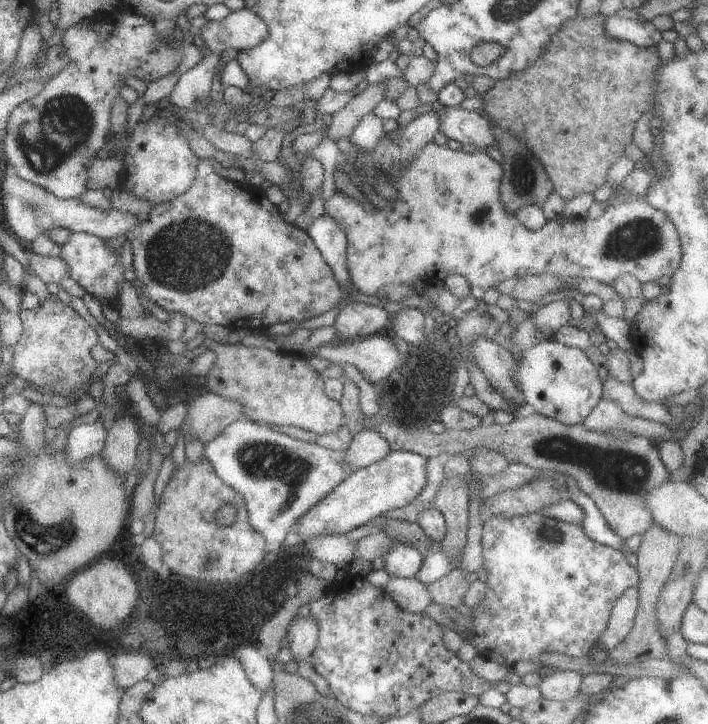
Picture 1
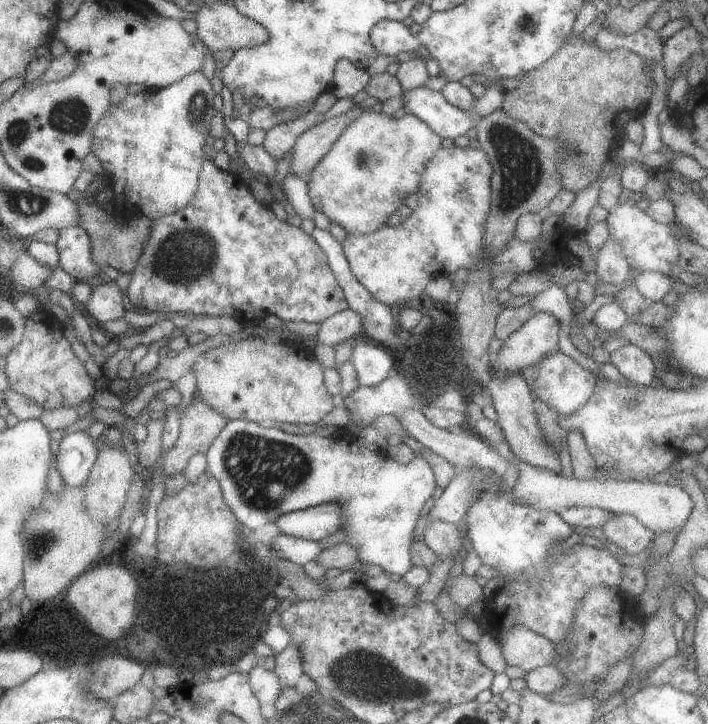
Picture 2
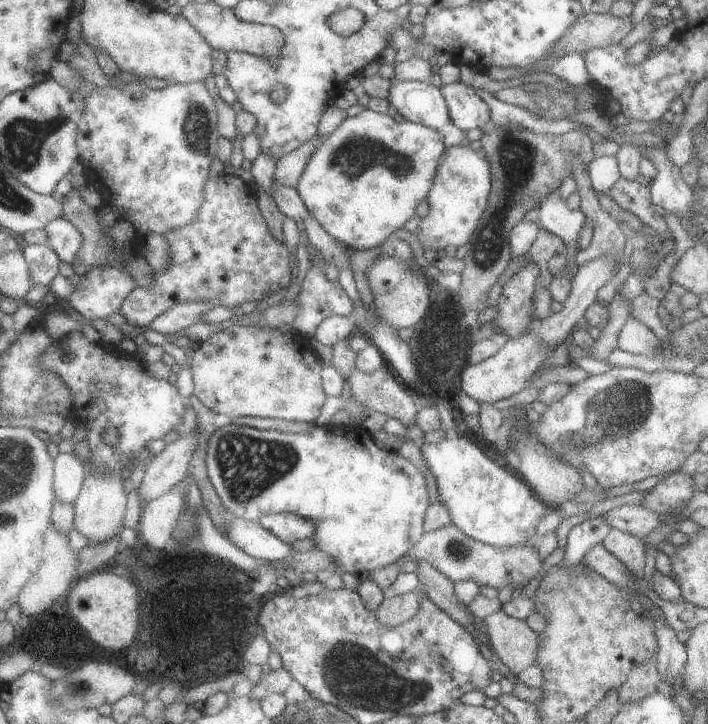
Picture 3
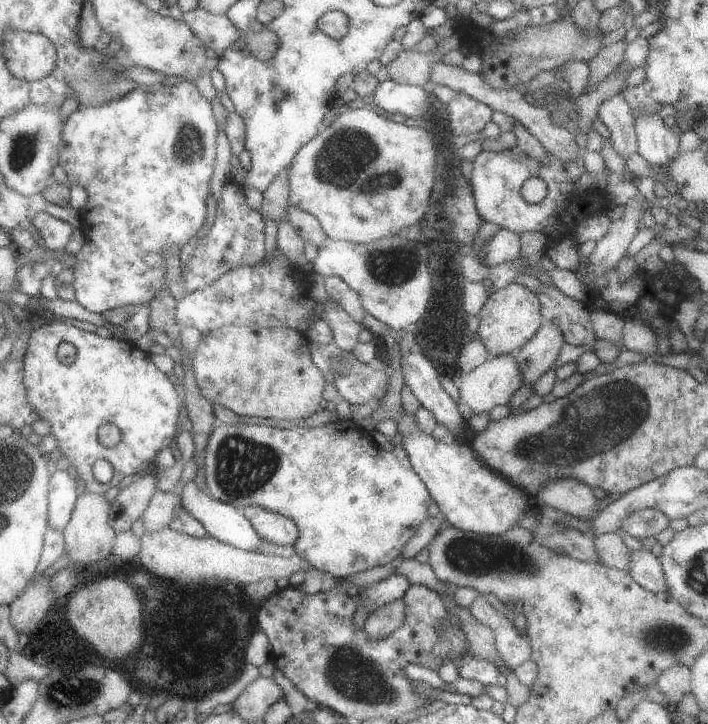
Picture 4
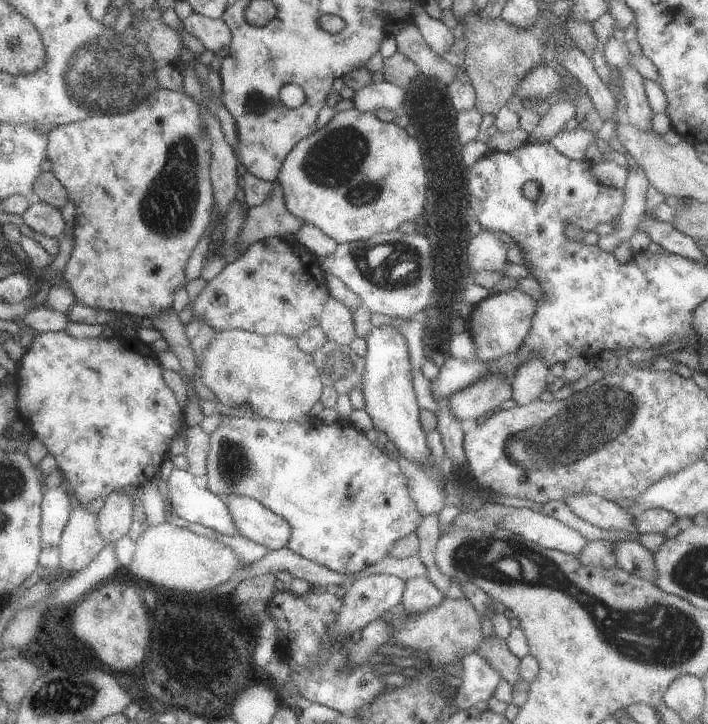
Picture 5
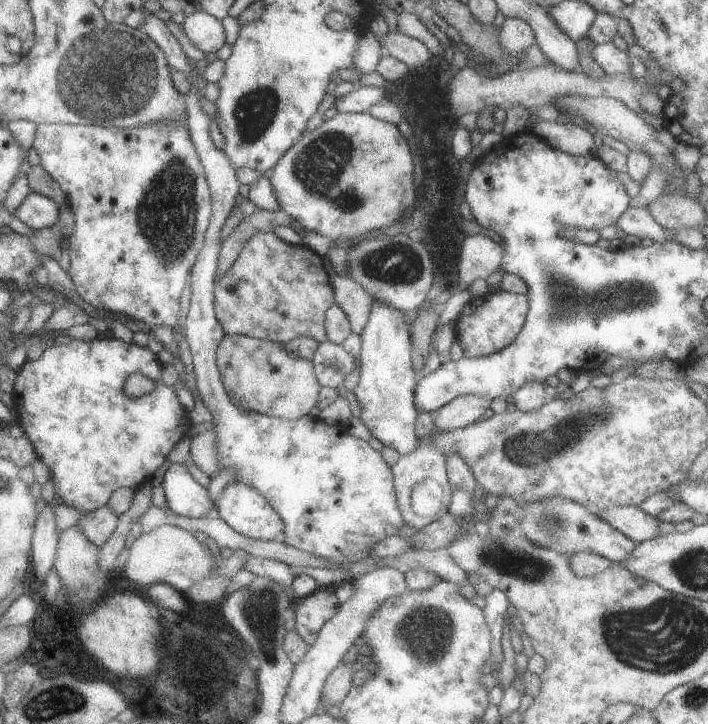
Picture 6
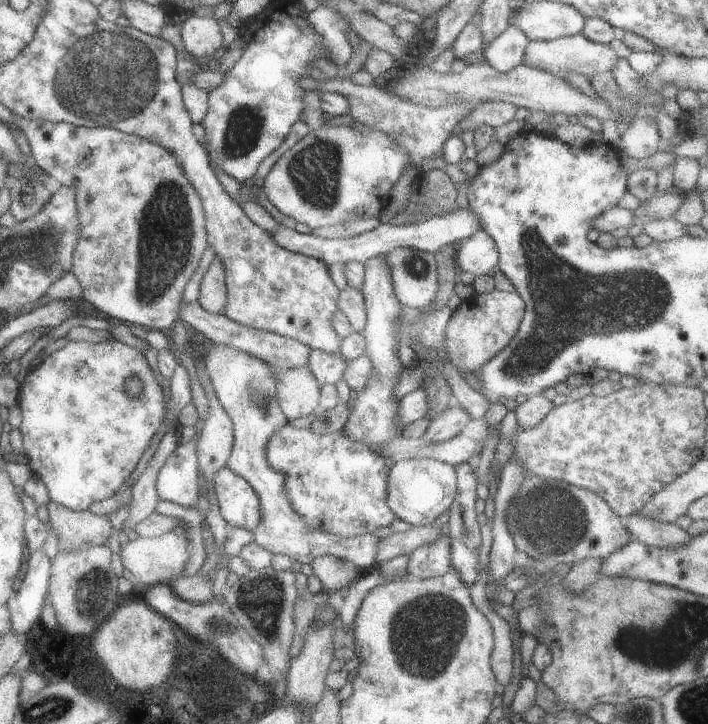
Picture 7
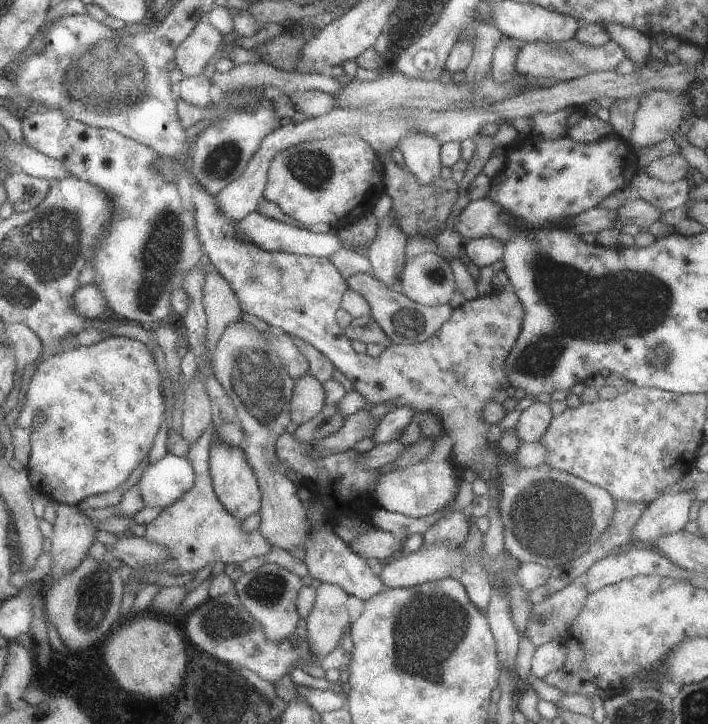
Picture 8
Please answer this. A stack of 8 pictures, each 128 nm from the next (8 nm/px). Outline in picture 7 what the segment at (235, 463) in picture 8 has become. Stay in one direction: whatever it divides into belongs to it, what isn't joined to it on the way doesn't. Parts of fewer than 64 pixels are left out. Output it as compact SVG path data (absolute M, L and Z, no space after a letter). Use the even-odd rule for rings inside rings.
M225 465L213 475L212 482L217 510L227 527L247 528L252 532L260 519L260 502L251 485Z

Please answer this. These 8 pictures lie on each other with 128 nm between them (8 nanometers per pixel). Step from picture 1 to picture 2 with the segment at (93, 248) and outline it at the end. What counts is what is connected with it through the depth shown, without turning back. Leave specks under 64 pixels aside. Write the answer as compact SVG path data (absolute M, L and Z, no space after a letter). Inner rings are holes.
M77 225L58 229L57 238L54 242L58 252L58 266L72 276L76 281L87 282L93 285L97 283L95 272L99 267L91 260L90 242L87 233Z

